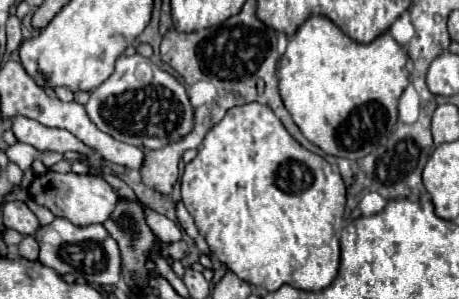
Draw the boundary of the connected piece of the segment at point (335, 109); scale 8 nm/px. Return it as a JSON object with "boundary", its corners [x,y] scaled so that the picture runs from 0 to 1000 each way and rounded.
{"boundary":[[[678,54],[656,80],[643,120],[630,127],[630,154],[608,201],[608,308],[638,408],[673,475],[734,528],[782,535],[826,482],[830,455],[856,441],[865,415],[865,341],[887,281],[887,174],[847,107],[804,147],[778,147],[708,54]]]}

